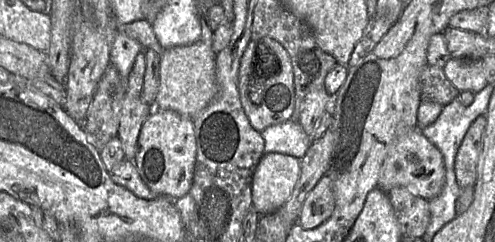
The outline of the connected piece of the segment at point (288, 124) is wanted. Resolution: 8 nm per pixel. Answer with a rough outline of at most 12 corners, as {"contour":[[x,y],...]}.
{"contour":[[297,121],[261,132],[265,153],[302,159],[311,138]]}

